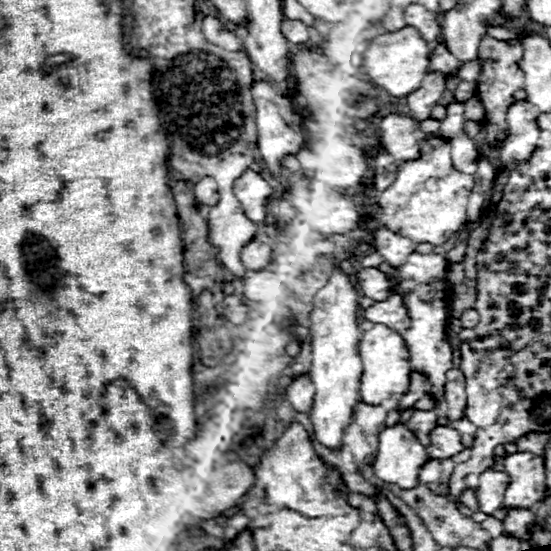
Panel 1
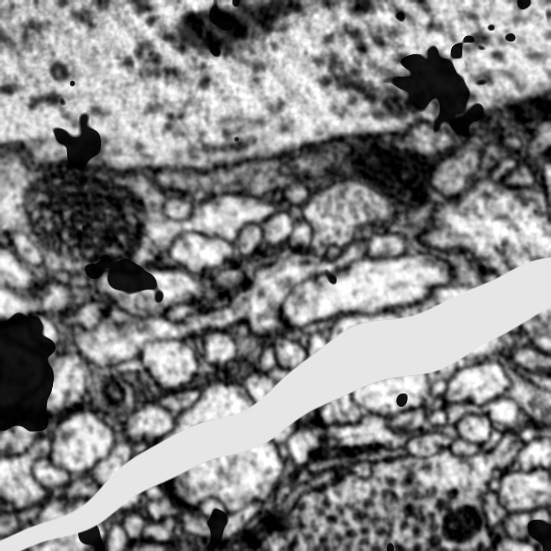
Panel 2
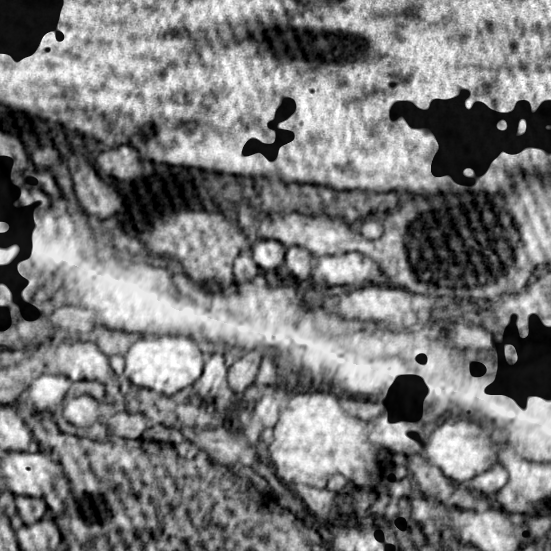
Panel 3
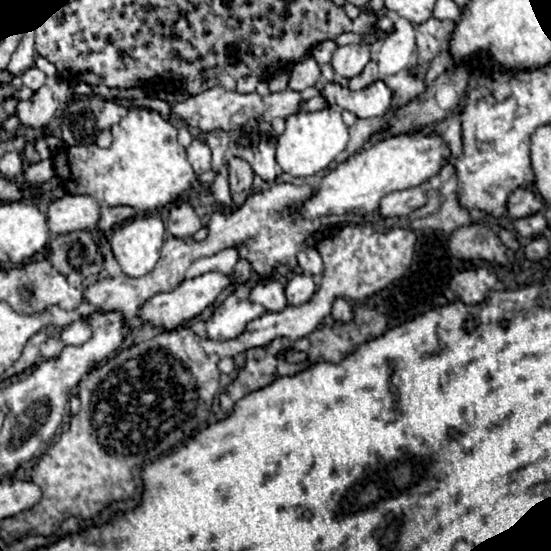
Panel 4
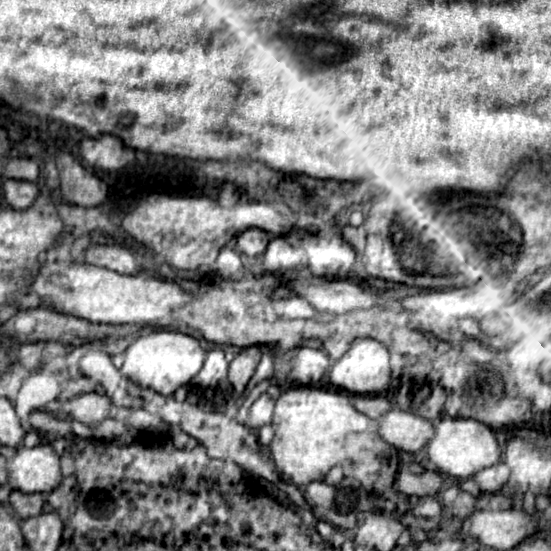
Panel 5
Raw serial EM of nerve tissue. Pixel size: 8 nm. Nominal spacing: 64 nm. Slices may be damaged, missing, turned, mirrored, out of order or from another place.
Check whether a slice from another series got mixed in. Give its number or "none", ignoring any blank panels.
none

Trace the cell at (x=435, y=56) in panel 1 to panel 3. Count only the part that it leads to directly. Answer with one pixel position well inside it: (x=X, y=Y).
(x=463, y=498)

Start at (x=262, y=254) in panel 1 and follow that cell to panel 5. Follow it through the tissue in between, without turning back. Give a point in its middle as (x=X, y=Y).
(x=277, y=256)

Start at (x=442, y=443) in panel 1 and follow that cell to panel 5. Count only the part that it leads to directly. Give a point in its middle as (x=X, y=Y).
(x=90, y=408)

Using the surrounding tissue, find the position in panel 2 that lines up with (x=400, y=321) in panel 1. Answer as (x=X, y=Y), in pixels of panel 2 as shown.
(x=351, y=412)

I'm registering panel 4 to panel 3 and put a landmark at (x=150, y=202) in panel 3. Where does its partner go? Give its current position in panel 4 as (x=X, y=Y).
(x=426, y=268)

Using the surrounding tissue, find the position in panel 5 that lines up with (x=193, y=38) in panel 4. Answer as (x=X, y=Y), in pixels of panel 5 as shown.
(x=204, y=511)

